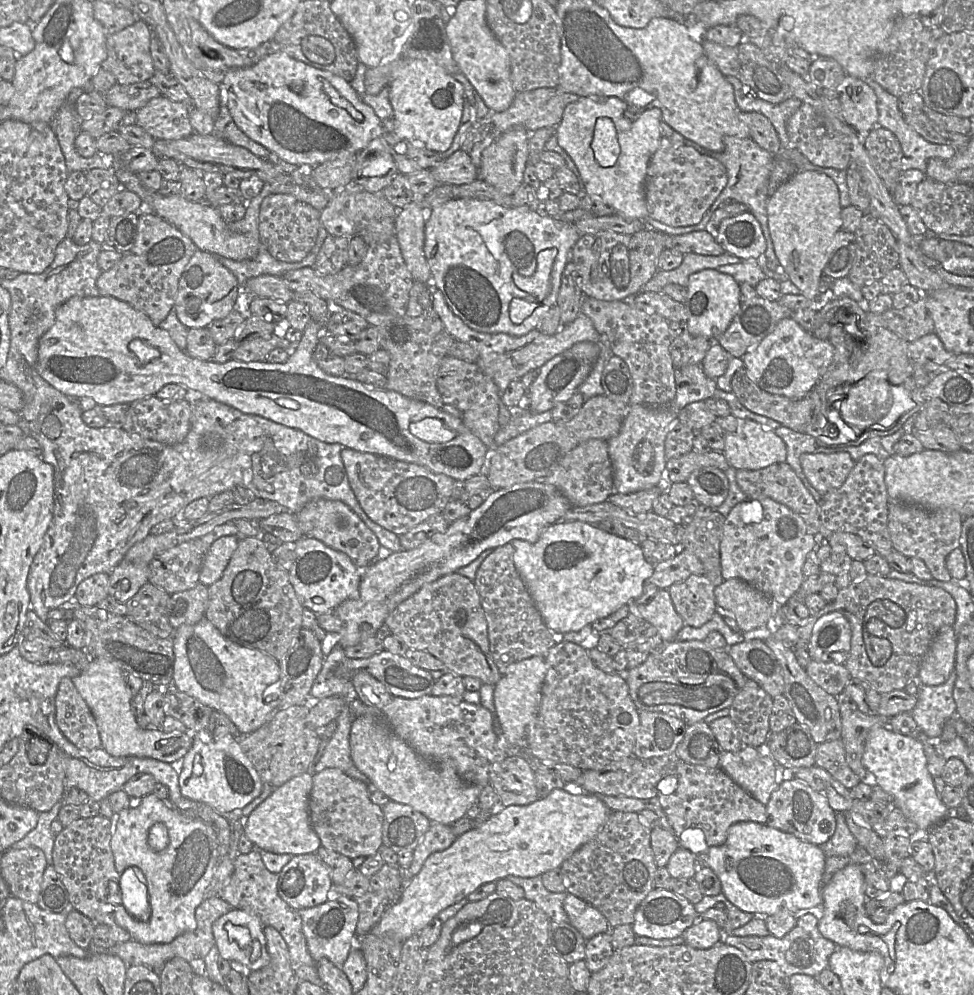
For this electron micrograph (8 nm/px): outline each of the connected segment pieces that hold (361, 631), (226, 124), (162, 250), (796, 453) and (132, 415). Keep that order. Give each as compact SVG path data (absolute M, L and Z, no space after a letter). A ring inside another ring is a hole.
M543 481L491 490L481 506L468 516L449 524L444 533L436 534L410 550L383 553L368 568L360 571L359 598L346 600L335 608L342 621L338 645L345 649L376 637L387 616L422 586L457 572L483 552L492 551L515 539L536 542L541 533L558 522L571 507L559 490Z
M220 105L220 111L215 119L215 134L221 136L233 145L247 149L255 156L266 159L270 151L263 145L250 139L234 122L225 105Z
M145 209L138 213L138 231L133 247L114 267L102 271L97 278L99 293L127 302L159 326L173 309L179 279L197 250L193 241L174 225Z
M786 426L777 428L775 433L784 441L786 445L786 462L793 468L816 502L819 503L822 495L810 484L805 476L800 462L800 456L803 453L839 452L839 446L832 445L831 447L828 447L820 445L819 441L812 435L805 432L797 432Z
M150 396L130 404L121 425L125 431L166 445L181 442L191 425L191 405L186 399L163 402Z

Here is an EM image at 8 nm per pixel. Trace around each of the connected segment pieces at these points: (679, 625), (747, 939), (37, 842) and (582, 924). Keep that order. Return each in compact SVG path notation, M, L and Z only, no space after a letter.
M660 589L649 604L635 605L634 602L635 600L630 600L626 604L631 613L639 615L651 623L664 642L675 640L677 633L685 626L683 619L675 610L667 590Z
M811 913L806 914L794 914L797 916L797 923L795 927L784 937L777 938L771 934L767 936L733 936L733 935L723 935L720 942L723 942L727 945L733 946L746 956L747 960L750 963L754 963L760 960L771 960L776 962L782 969L782 971L788 976L794 974L804 974L813 976L815 978L821 973L822 970L828 968L829 958L832 953L836 950L837 946L834 942L823 937L818 928L818 919Z
M62 800L56 803L51 810L47 812L38 812L38 821L36 827L31 830L22 840L14 843L11 848L22 849L27 847L37 847L44 852L47 864L53 866L53 847L54 838L50 827L52 821L56 820L62 807Z
M567 894L563 902L563 908L568 915L569 923L586 940L597 934L609 932L611 929L607 919L601 912L573 894Z

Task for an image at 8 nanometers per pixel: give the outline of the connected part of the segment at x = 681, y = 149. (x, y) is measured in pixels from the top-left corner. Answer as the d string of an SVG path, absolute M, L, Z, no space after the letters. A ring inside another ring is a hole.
M662 137L657 151L652 156L644 182L645 200L649 217L671 227L686 227L698 224L715 202L728 182L727 171L717 159L701 154L693 147L676 145Z

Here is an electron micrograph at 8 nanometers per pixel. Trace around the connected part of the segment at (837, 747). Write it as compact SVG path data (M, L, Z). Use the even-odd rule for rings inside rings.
M841 738L818 744L815 765L825 769L849 790L861 782L846 762L845 748Z

